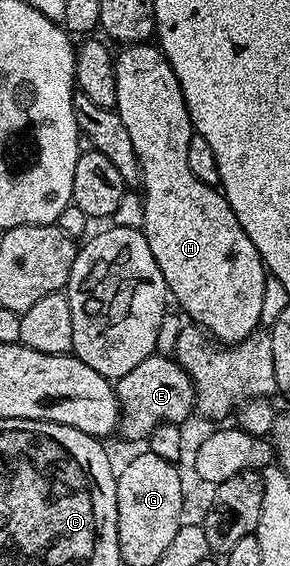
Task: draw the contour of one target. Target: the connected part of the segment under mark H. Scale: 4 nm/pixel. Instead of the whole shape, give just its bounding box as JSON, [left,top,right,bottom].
[115,42,266,344]

